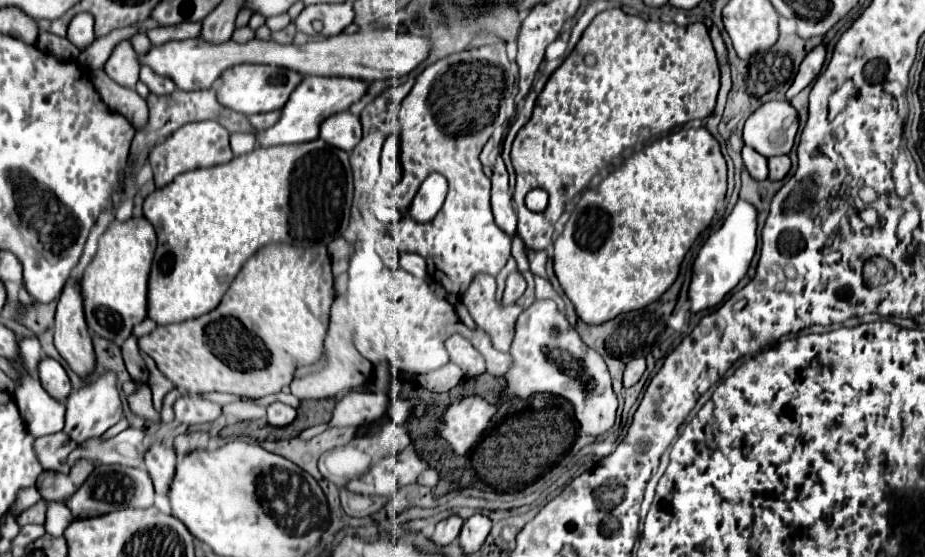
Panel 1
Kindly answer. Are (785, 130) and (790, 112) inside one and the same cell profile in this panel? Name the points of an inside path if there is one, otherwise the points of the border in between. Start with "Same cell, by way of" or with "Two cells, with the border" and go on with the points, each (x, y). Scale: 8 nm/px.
Same cell, by way of (788, 121)

